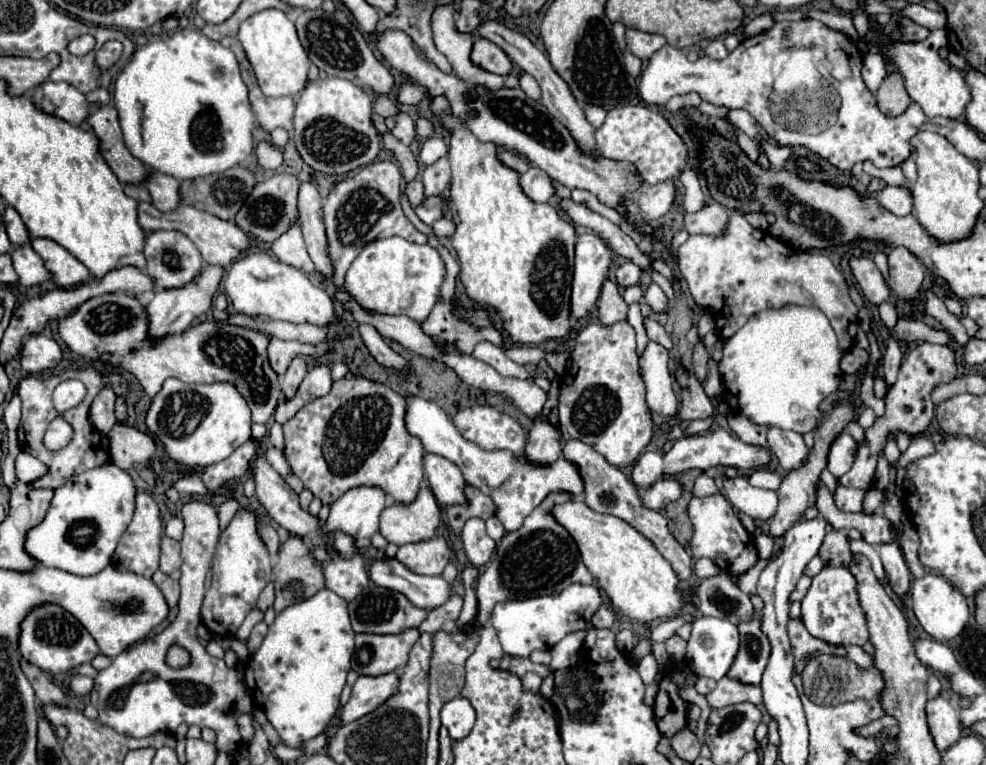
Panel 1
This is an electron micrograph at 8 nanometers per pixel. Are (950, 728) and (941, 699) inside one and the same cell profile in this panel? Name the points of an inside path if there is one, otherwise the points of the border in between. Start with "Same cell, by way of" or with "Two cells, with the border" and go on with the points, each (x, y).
Same cell, by way of (944, 714)

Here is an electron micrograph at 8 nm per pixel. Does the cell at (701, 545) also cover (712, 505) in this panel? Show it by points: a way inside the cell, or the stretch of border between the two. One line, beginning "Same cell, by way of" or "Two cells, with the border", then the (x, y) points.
Same cell, by way of (713, 525)

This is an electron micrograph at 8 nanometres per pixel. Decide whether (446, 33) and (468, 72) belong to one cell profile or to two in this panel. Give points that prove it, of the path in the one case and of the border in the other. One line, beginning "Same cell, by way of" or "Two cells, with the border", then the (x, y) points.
Same cell, by way of (456, 52)

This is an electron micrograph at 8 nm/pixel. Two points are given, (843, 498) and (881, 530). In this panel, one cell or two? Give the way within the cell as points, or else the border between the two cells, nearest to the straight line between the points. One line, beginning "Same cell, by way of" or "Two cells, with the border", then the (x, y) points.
Two cells, with the border (832, 496), (834, 499), (834, 504), (841, 511), (847, 513), (862, 512)

